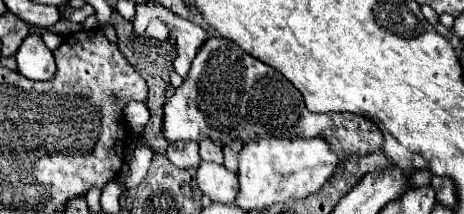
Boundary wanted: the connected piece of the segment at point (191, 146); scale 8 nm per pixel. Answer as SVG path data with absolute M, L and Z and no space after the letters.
M176 141L168 145L166 157L176 163L180 169L188 167L198 167L200 165L200 155L198 155L198 143L196 141Z

